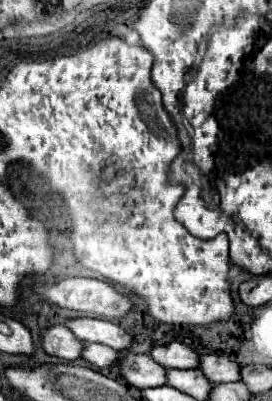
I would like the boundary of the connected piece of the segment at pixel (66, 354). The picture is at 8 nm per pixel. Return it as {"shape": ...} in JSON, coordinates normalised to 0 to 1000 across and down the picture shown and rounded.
{"shape":[[[195,813],[173,818],[158,843],[151,843],[151,863],[173,883],[210,888],[239,903],[276,903],[298,893],[305,883],[305,848],[283,848],[268,838],[268,828],[246,813]]]}

